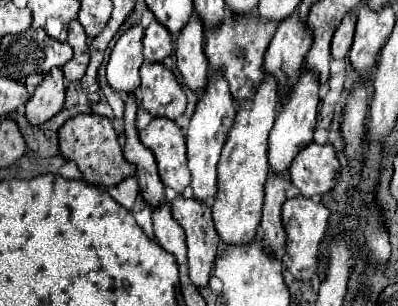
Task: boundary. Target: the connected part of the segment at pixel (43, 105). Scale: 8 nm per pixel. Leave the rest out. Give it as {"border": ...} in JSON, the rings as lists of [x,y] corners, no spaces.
{"border":[[[61,69],[49,71],[37,85],[31,99],[25,103],[27,119],[31,125],[41,125],[65,107],[65,77]]]}

